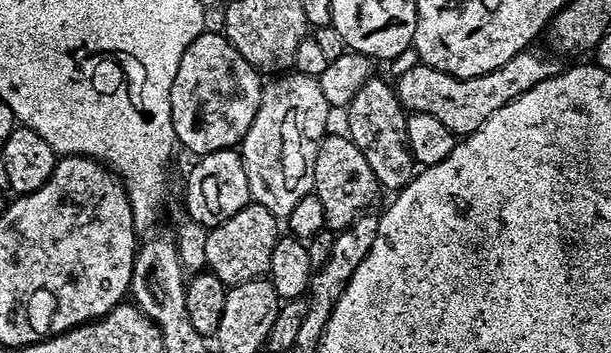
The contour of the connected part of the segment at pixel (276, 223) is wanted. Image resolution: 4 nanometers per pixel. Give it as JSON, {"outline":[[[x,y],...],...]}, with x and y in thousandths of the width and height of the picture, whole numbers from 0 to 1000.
{"outline":[[[406,578],[388,601],[388,612],[375,612],[375,623],[339,652],[337,762],[358,785],[373,816],[432,785],[440,768],[440,737],[447,737],[447,691],[453,691],[458,669],[458,620],[450,618],[440,589]]]}

